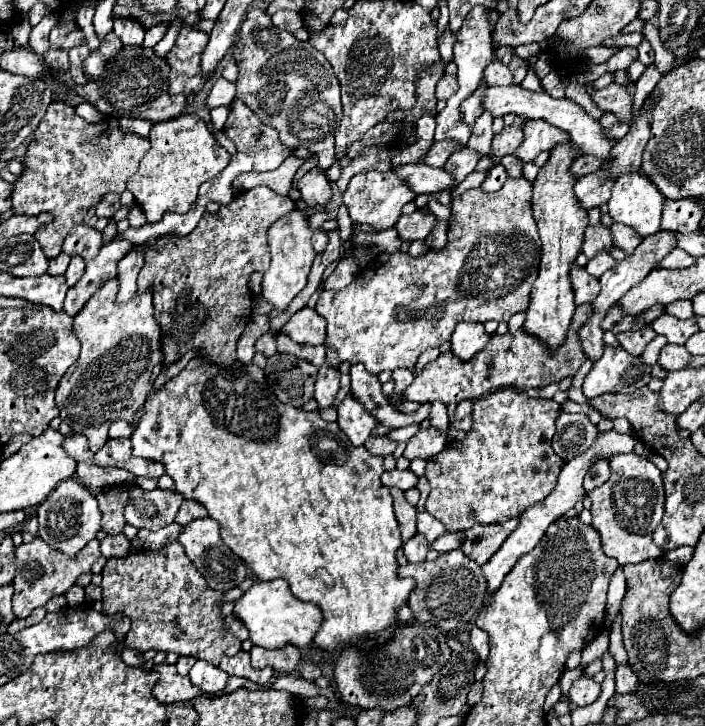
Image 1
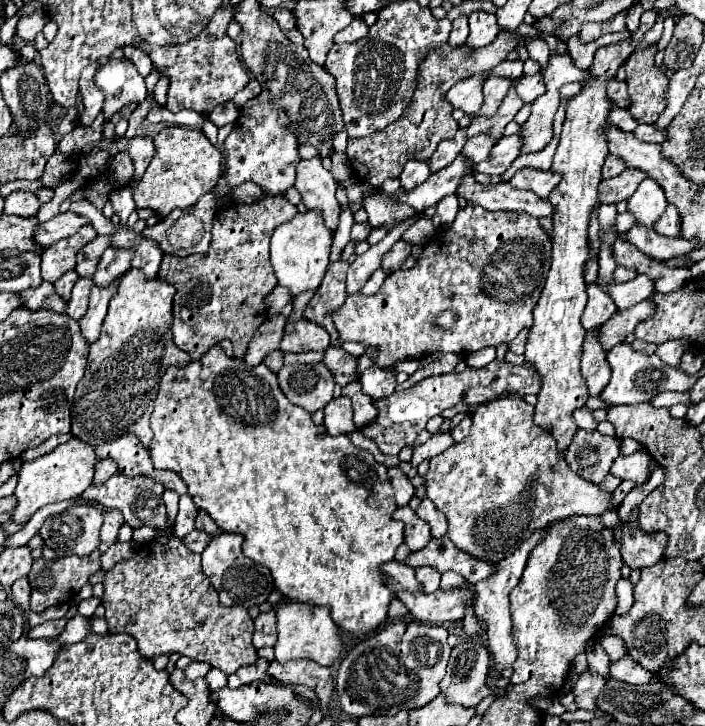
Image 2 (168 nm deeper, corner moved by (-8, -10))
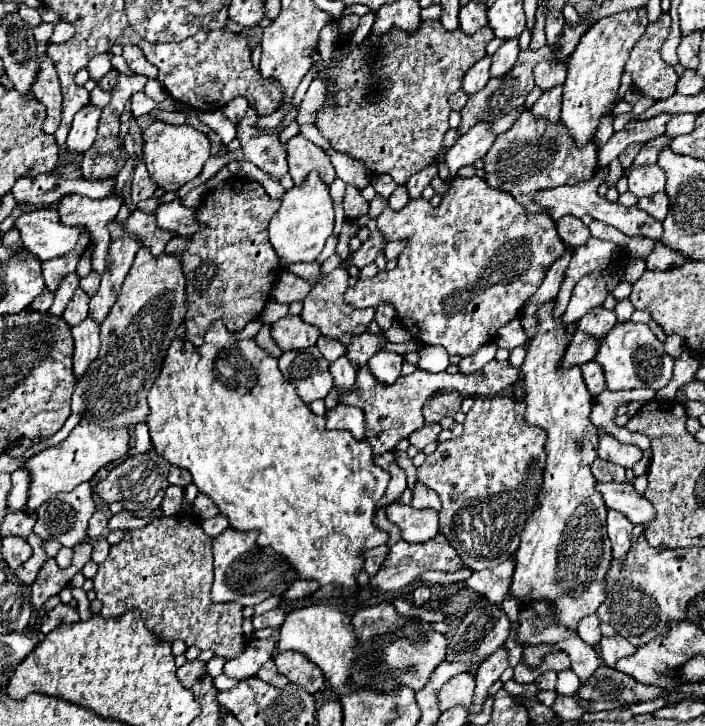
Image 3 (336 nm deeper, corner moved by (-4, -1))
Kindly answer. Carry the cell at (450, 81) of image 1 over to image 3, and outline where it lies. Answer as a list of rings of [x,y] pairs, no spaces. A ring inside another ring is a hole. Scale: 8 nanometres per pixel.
[[[485,56],[473,68],[467,70],[467,74],[463,78],[463,92],[465,94],[471,96],[471,94],[479,92],[489,82],[489,78],[491,78],[489,66],[491,66],[491,56]]]

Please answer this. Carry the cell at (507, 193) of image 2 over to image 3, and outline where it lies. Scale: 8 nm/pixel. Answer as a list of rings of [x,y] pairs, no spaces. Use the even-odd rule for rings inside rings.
[[[608,166],[601,167],[589,182],[579,182],[579,184],[573,184],[573,186],[559,186],[559,188],[553,188],[553,190],[541,190],[541,192],[535,194],[535,200],[541,206],[549,208],[549,214],[551,214],[553,220],[559,220],[565,214],[571,214],[571,216],[577,216],[577,218],[583,218],[585,214],[589,214],[595,220],[601,220],[601,222],[605,222],[609,226],[615,226],[625,236],[645,236],[645,238],[651,238],[651,240],[659,240],[661,234],[663,234],[661,222],[653,220],[649,214],[645,214],[637,206],[627,208],[627,206],[623,206],[619,202],[609,202],[607,198],[597,194],[597,188],[605,182],[608,173]]]

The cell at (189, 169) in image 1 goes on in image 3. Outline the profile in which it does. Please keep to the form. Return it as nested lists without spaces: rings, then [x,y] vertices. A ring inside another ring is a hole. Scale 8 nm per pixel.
[[[151,122],[143,130],[143,162],[149,170],[151,180],[155,180],[165,190],[179,190],[183,184],[199,176],[205,160],[211,156],[209,138],[195,130],[193,126],[171,126],[165,122]]]

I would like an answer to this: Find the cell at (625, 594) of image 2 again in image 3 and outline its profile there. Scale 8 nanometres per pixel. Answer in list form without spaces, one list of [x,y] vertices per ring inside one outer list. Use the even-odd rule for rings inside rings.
[[[607,510],[607,534],[613,544],[613,556],[623,558],[631,546],[631,530],[633,524],[625,518],[625,514],[617,510]]]

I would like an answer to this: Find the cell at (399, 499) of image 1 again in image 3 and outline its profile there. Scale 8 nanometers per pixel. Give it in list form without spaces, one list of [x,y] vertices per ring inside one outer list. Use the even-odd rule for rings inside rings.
[[[395,502],[395,504],[389,504],[385,512],[387,512],[387,518],[399,526],[405,542],[425,542],[439,532],[435,510],[415,510],[413,506]]]

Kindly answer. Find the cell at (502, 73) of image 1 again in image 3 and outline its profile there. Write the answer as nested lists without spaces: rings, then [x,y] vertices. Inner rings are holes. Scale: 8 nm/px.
[[[543,60],[533,70],[535,84],[541,90],[549,90],[549,88],[553,88],[557,84],[563,84],[565,82],[565,74],[567,74],[565,62],[553,62],[553,60]]]

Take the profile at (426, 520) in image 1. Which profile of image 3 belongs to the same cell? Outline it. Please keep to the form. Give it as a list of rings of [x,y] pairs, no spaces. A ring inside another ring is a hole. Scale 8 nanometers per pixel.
[[[417,482],[415,488],[413,488],[413,500],[411,500],[411,506],[413,508],[433,508],[433,510],[441,510],[441,500],[439,496],[429,490],[425,484]]]

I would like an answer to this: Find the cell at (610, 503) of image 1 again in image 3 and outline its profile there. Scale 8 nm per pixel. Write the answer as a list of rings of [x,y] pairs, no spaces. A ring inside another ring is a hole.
[[[601,434],[599,436],[599,458],[619,464],[623,468],[633,468],[633,464],[641,460],[641,450],[637,446],[621,444],[611,434]]]

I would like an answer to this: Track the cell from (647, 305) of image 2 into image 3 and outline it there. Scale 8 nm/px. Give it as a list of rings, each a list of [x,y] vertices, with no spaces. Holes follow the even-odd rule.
[[[577,330],[577,334],[573,334],[565,354],[563,354],[563,368],[573,368],[573,366],[583,366],[585,362],[593,360],[597,354],[597,348],[601,346],[601,342],[593,340],[593,336],[585,336]]]

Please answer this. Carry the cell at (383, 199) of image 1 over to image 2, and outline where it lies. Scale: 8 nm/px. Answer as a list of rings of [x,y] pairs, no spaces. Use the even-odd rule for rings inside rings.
[[[457,157],[449,167],[441,169],[437,173],[431,173],[425,183],[421,183],[419,187],[409,189],[409,191],[397,189],[393,195],[387,195],[381,189],[361,185],[363,187],[363,201],[369,195],[375,195],[375,197],[383,197],[383,199],[389,199],[389,201],[395,201],[401,205],[409,205],[417,213],[423,213],[427,207],[437,205],[445,195],[453,195],[465,173],[471,173],[471,165],[463,157]]]

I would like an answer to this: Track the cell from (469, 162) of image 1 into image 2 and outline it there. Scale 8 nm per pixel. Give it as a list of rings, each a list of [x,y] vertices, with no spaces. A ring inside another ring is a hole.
[[[511,135],[511,137],[501,137],[493,149],[491,155],[487,157],[487,175],[503,175],[509,165],[517,159],[521,149],[521,141],[519,135]]]

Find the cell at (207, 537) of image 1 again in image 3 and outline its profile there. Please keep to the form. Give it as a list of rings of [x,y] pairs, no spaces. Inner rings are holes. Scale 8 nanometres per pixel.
[[[227,528],[219,538],[213,540],[213,560],[215,582],[211,588],[211,598],[215,602],[239,602],[241,606],[257,606],[269,596],[281,598],[299,576],[285,556],[257,544],[257,530],[241,532]]]

